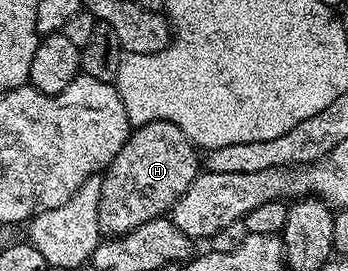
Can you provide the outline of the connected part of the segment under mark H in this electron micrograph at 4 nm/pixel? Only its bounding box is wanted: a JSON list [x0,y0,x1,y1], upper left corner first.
[99,121,199,237]

